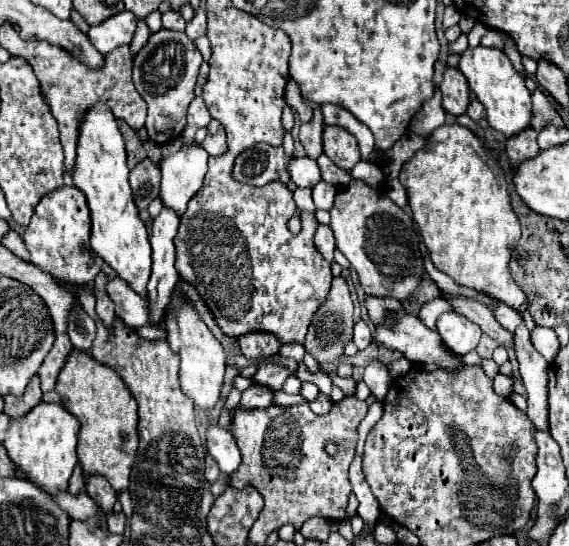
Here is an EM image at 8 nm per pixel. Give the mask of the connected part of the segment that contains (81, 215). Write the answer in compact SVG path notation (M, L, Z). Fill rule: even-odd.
M63 186L43 196L43 200L37 204L31 224L23 234L23 242L31 254L31 262L39 266L43 272L51 274L61 282L87 286L95 280L103 266L103 258L91 252L89 230L91 220L83 192L79 192L79 188L75 186Z

